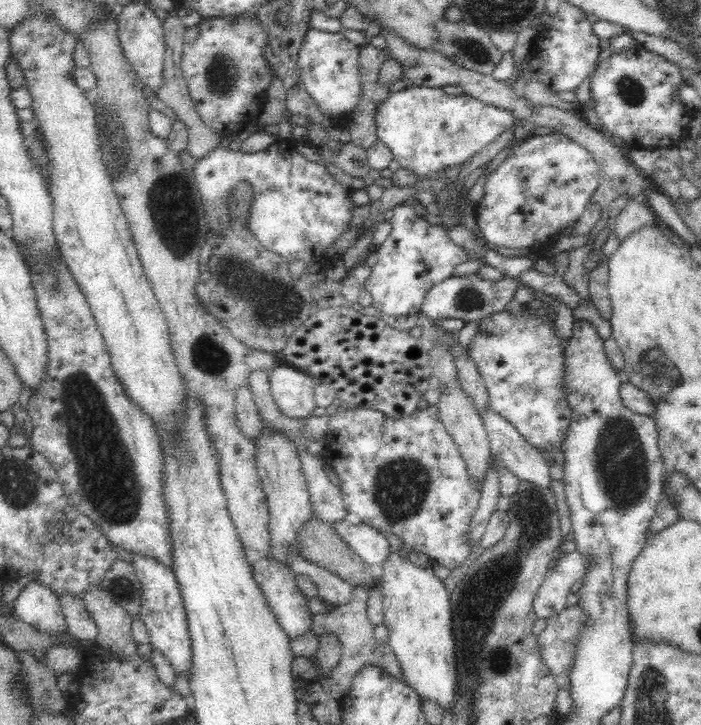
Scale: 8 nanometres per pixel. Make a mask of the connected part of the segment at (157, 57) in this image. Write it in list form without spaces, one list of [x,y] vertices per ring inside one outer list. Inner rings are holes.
[[[145,3],[128,4],[118,11],[117,33],[124,56],[140,82],[153,92],[162,88],[164,82],[165,36],[162,21]]]

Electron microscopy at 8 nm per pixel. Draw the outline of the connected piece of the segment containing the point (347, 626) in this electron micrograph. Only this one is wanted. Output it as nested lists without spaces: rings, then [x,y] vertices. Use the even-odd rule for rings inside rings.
[[[363,586],[354,587],[354,598],[348,602],[348,604],[332,607],[329,612],[325,614],[318,614],[313,616],[312,632],[318,636],[334,636],[340,641],[342,647],[342,658],[340,658],[340,664],[332,670],[328,682],[330,688],[332,688],[331,695],[336,702],[350,690],[352,678],[354,675],[364,668],[364,666],[374,665],[381,666],[388,671],[390,676],[397,678],[400,682],[403,682],[406,686],[410,687],[406,675],[404,675],[404,669],[398,661],[398,657],[394,652],[394,649],[389,645],[388,654],[374,653],[374,650],[378,648],[379,642],[374,636],[374,627],[368,621],[367,616],[367,600],[369,590],[363,588]]]

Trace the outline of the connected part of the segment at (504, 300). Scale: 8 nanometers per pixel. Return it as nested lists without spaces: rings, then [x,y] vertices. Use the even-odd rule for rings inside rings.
[[[475,273],[463,276],[452,275],[428,290],[421,306],[421,312],[432,320],[455,318],[466,323],[479,321],[490,316],[493,312],[504,310],[514,298],[518,286],[509,277],[504,277],[500,281],[486,281]]]

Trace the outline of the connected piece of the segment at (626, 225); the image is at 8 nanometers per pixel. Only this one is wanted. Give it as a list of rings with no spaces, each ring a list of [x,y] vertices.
[[[642,193],[632,195],[627,198],[626,205],[617,214],[614,230],[621,241],[630,232],[638,230],[642,225],[656,223],[657,219],[655,211]]]

